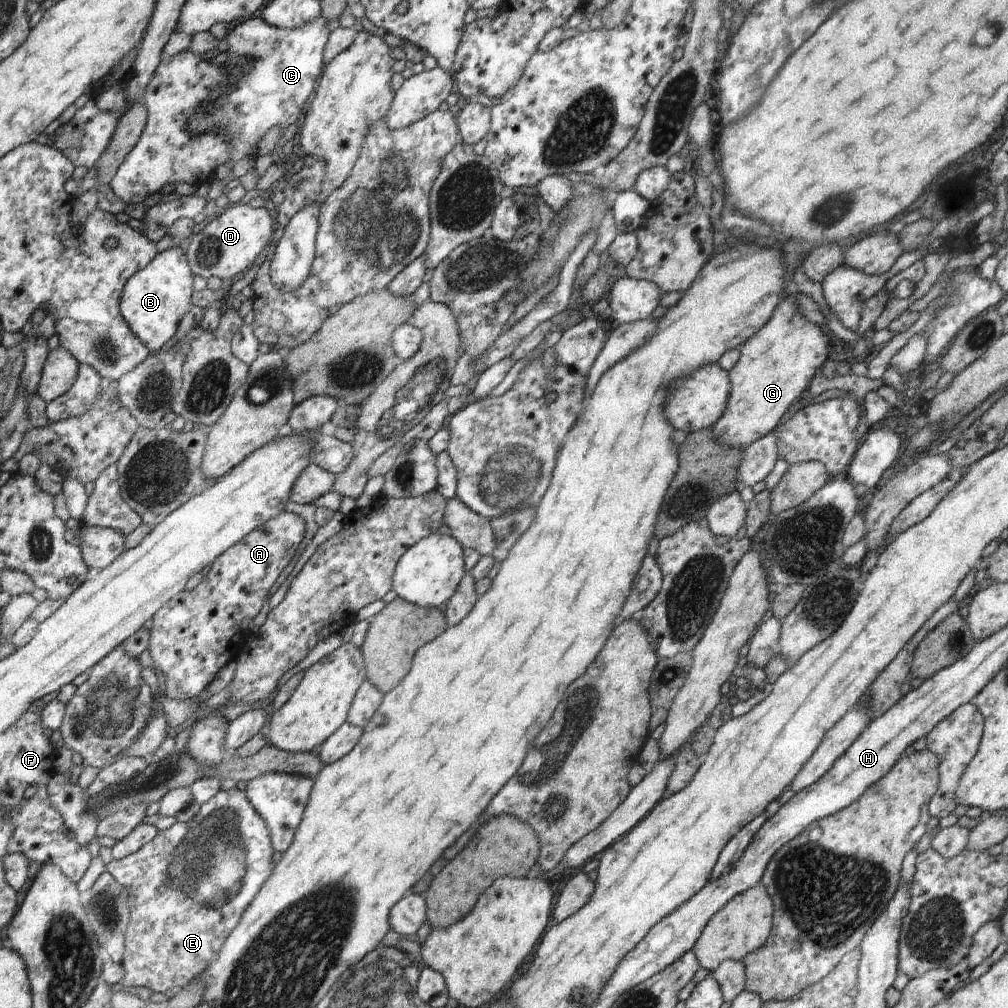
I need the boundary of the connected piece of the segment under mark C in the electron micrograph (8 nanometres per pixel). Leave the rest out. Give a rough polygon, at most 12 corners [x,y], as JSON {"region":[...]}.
{"region":[[258,15],[227,34],[228,92],[188,120],[258,158],[306,110],[329,39],[322,16],[281,29]]}

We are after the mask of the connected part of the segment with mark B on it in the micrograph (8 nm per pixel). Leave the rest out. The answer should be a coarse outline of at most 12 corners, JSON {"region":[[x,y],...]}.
{"region":[[183,247],[126,281],[120,314],[160,351],[193,306]]}

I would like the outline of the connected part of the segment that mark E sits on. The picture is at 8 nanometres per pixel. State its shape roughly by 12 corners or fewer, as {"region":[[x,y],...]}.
{"region":[[218,791],[105,871],[129,890],[120,984],[183,989],[274,852]]}

